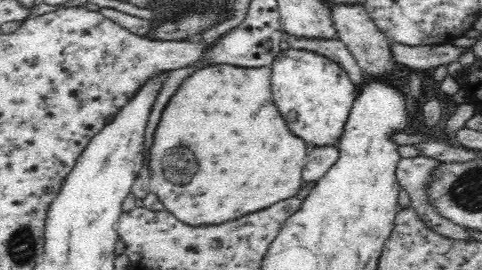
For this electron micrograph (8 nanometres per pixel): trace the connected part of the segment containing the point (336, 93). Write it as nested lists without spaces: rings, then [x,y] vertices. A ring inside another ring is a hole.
[[[295,45],[280,52],[270,69],[272,98],[288,120],[288,130],[312,146],[335,145],[361,87],[354,85],[336,62],[313,51],[297,50]]]

